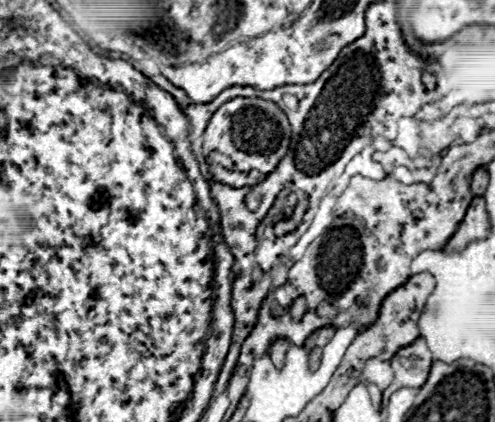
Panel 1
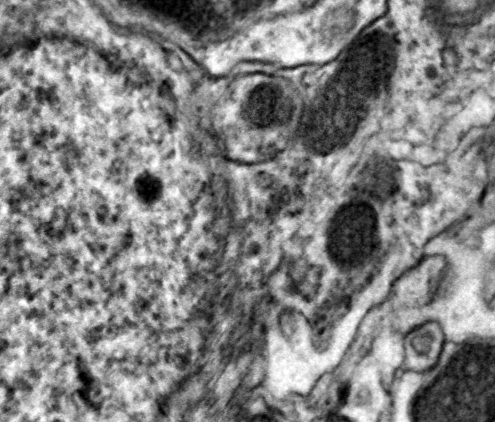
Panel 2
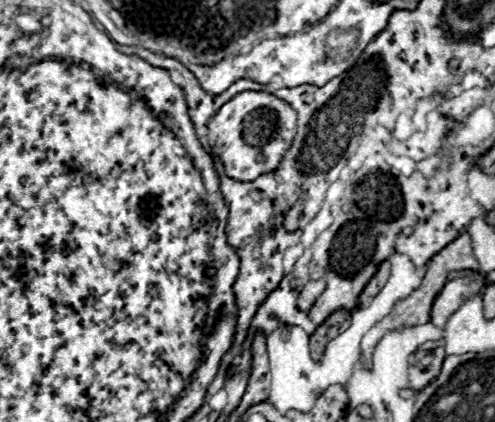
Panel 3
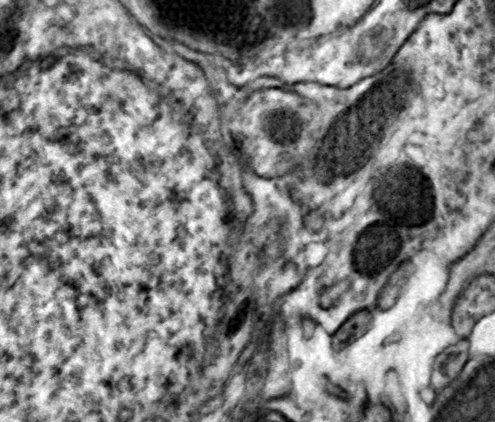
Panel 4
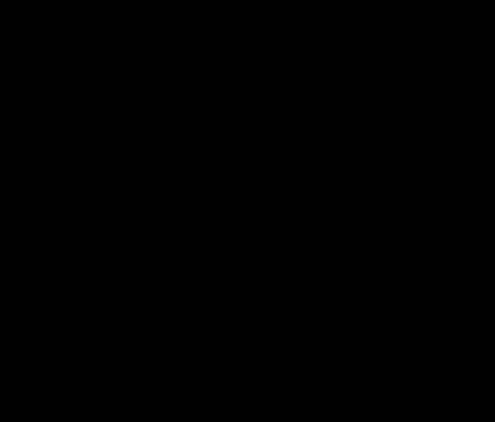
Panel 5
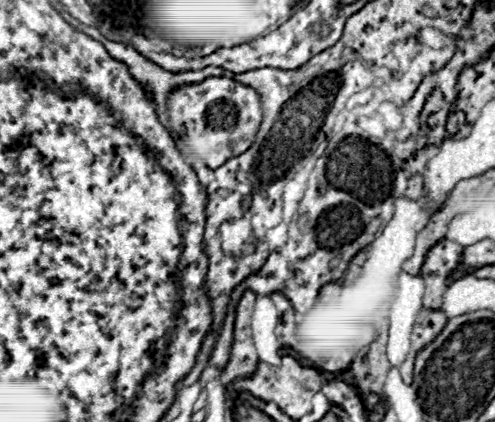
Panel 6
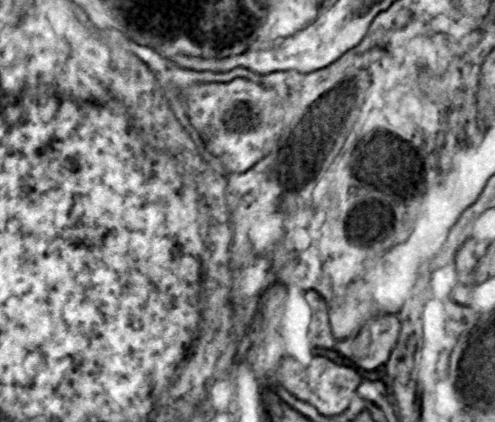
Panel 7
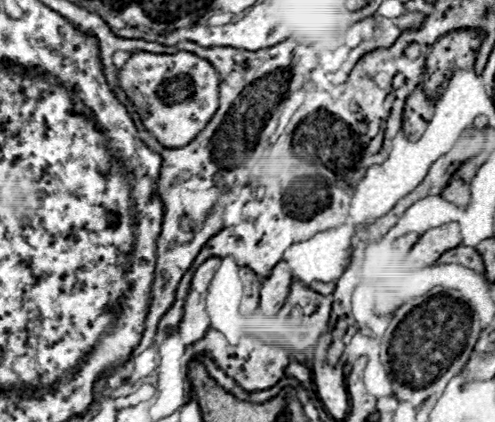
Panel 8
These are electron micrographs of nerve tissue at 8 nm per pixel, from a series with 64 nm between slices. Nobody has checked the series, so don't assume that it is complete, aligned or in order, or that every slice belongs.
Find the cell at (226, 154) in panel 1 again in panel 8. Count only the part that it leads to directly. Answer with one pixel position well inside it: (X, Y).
(178, 94)

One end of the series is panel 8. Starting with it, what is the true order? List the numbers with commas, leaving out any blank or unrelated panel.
8, 7, 6, 4, 3, 2, 1

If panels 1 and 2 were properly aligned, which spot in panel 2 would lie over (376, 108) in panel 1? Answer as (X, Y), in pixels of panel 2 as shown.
(396, 88)

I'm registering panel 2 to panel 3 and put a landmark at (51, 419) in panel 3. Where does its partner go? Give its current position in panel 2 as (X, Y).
(49, 402)

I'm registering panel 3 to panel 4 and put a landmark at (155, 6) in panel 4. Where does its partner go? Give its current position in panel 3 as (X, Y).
(118, 14)

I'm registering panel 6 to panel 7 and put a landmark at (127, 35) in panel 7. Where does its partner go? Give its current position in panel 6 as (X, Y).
(99, 32)

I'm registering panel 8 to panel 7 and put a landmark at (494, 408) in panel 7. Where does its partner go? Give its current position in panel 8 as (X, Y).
(420, 397)

